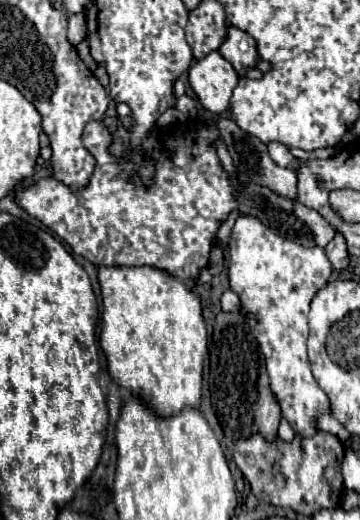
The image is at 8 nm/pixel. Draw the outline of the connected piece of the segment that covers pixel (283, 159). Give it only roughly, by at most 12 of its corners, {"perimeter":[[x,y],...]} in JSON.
{"perimeter":[[270,142],[270,158],[278,166],[296,170],[298,160],[280,142]]}

